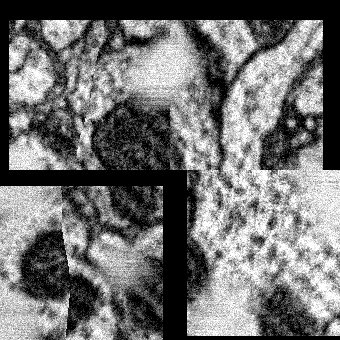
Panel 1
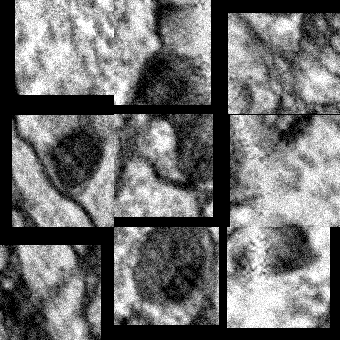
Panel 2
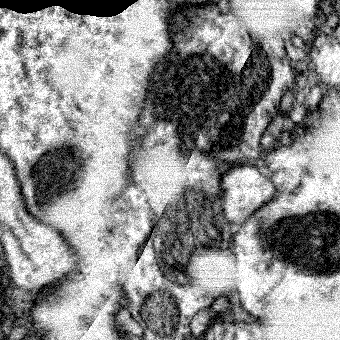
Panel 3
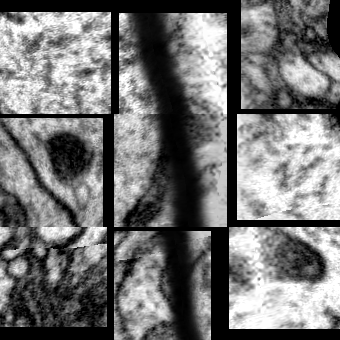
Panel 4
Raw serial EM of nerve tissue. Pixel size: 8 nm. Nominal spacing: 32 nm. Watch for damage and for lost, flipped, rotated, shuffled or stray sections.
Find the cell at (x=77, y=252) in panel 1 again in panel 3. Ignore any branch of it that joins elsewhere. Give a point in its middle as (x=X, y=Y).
(x=320, y=257)

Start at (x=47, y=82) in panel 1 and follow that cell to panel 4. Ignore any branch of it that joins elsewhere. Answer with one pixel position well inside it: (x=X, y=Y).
(x=301, y=75)

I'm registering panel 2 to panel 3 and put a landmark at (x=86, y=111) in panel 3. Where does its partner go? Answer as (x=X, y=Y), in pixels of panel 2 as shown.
(x=108, y=78)

